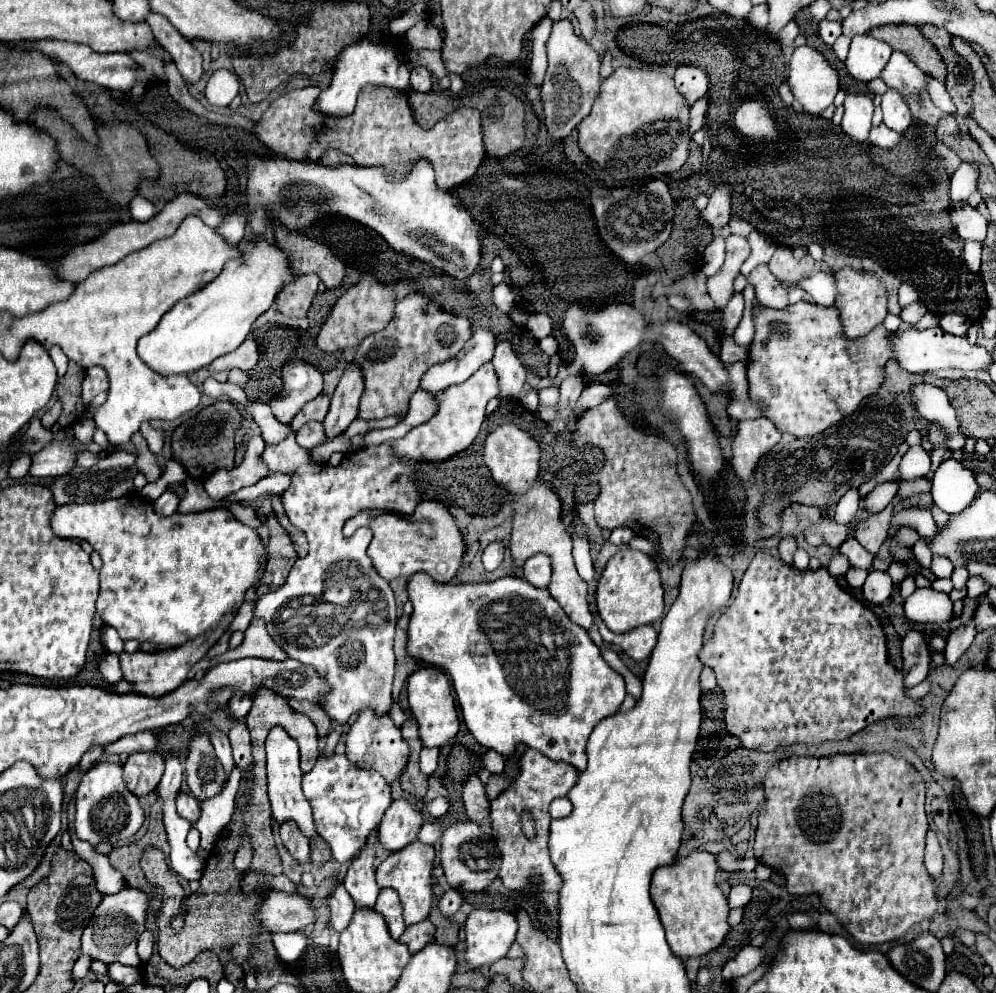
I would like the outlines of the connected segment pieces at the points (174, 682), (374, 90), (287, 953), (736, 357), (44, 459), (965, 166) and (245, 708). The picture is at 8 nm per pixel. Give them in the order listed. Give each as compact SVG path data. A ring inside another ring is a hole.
M226 615L226 619L214 627L210 633L190 641L190 643L184 643L176 649L168 649L168 651L158 651L158 653L144 653L144 651L136 651L136 653L120 653L120 667L122 667L122 673L124 673L124 679L134 683L134 691L136 693L142 693L142 695L148 695L148 697L160 697L160 695L166 695L170 691L174 691L178 685L182 685L186 679L188 679L188 673L192 669L194 663L198 663L206 651L220 639L222 631L226 631L226 627L230 625L230 621L234 619L234 615Z
M310 85L304 89L292 89L279 97L256 123L258 138L280 157L306 159L310 157L310 149L316 149L314 153L318 153L332 147L352 155L362 167L384 165L386 173L394 177L408 171L414 159L426 157L436 171L436 185L442 187L442 191L450 191L472 179L484 161L486 151L482 143L480 113L472 107L460 107L432 129L424 131L414 121L404 91L392 87L364 87L358 95L354 113L346 117L320 113L316 109L318 95L320 87Z
M272 933L272 945L284 963L292 963L306 947L306 937L300 933Z
M730 335L722 339L719 357L725 364L734 363L734 361L746 361L747 355L747 350L736 345Z
M50 443L34 459L30 475L34 477L56 477L64 475L74 467L74 453L68 443Z
M962 161L950 179L950 199L954 203L966 201L978 189L978 165Z
M236 693L236 697L232 697L232 699L230 699L230 705L228 705L230 719L232 719L232 721L244 719L244 717L248 715L250 707L252 707L252 697L250 697L250 695L242 695L242 693L238 695L238 693Z

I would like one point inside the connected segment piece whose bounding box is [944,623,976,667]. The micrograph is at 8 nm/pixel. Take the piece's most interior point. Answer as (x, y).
(961, 639)

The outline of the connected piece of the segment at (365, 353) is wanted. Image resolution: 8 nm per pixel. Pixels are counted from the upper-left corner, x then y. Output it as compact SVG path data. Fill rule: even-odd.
M406 295L396 303L394 317L390 319L388 327L368 335L356 351L354 361L364 367L362 373L366 381L366 389L360 401L360 417L382 419L404 411L412 393L418 389L424 371L434 363L452 359L464 347L470 335L472 327L468 319L444 313L436 303L428 301L426 295Z

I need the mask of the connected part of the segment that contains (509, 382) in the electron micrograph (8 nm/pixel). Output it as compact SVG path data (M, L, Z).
M500 341L496 345L492 363L494 363L496 375L498 375L498 383L500 383L498 397L500 399L518 399L522 387L526 385L526 369L514 355L510 343Z

